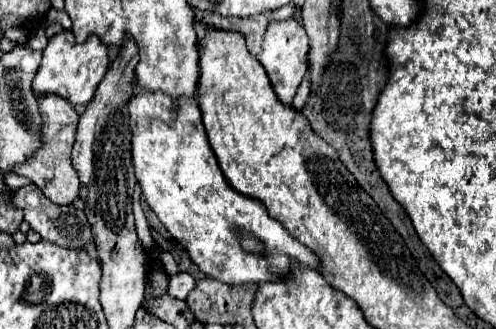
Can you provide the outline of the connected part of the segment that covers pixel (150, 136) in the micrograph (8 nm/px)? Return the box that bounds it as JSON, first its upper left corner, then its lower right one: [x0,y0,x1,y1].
[128,93,318,285]

